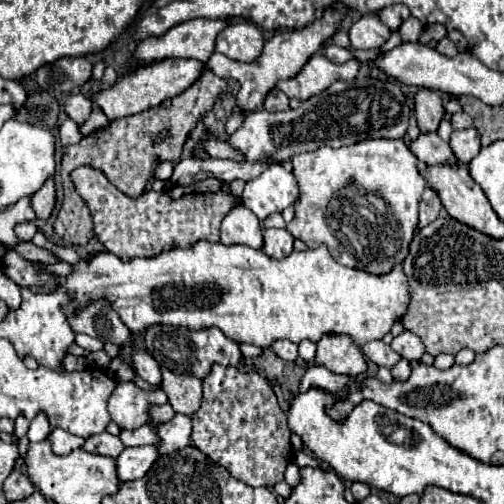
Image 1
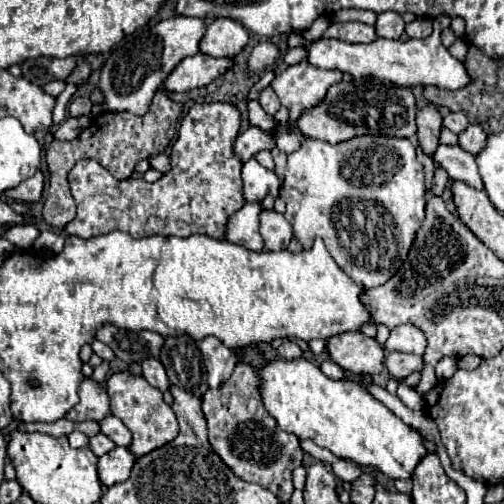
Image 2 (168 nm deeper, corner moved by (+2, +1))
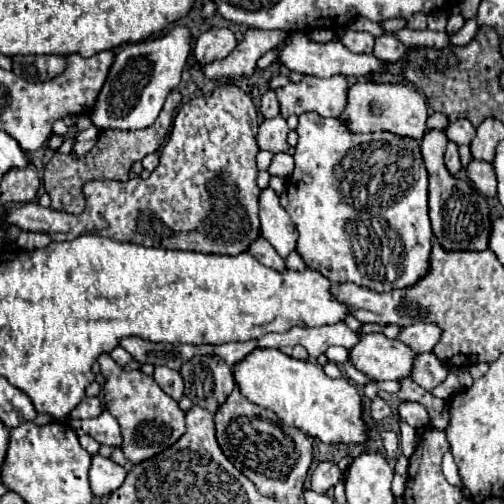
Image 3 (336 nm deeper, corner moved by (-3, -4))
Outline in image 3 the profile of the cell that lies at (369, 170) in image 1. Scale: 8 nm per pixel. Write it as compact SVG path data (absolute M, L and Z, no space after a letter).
M306 112L300 116L298 128L296 128L300 140L294 152L294 172L288 178L288 214L300 234L298 238L298 254L306 262L308 268L320 270L326 274L332 282L354 282L358 286L370 288L374 292L390 292L394 288L406 288L416 284L428 270L428 256L430 256L430 246L432 246L432 226L428 218L428 176L426 168L420 156L420 144L412 138L402 138L390 132L374 132L374 134L350 134L346 132L344 124L340 118L322 118L314 112Z

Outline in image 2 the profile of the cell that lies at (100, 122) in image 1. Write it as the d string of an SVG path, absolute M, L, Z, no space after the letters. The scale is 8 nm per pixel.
M79 117L79 119L67 119L59 125L59 129L53 133L55 139L61 139L61 141L69 141L69 139L75 139L79 135L79 131L83 127L89 125L89 117Z

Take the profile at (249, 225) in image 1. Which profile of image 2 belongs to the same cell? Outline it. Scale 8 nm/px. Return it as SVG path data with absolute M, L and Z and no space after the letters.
M259 201L247 203L243 209L239 209L227 225L227 241L241 245L249 251L263 251L263 237L259 233L259 213Z

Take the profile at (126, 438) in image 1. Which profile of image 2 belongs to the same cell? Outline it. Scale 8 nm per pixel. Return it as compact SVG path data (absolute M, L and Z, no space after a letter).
M107 415L99 421L101 433L107 435L115 445L123 445L127 447L131 443L131 433L129 429L123 425L123 421L119 421L115 415Z

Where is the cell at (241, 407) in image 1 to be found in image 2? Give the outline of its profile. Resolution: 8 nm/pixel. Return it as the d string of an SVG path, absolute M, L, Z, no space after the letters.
M237 363L227 385L209 389L203 397L203 413L209 429L209 443L225 465L243 481L257 483L289 503L293 493L291 473L303 463L299 437L279 429L277 421L267 413L259 397L257 373L247 363Z

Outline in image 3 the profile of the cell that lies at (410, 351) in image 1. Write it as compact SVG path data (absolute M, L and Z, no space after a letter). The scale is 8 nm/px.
M424 322L412 324L412 326L402 328L396 340L404 342L414 354L432 352L436 342L440 340L440 328L434 324L424 324Z

